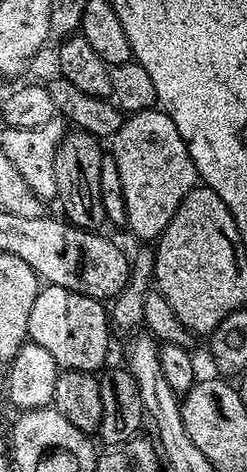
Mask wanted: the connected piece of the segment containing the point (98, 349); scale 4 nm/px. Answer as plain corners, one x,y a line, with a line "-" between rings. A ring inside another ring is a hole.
50,284
41,287
38,298
34,298
34,307
30,309
28,339
49,352
61,369
96,374
105,367
104,359
108,356
108,328
110,312
101,301

